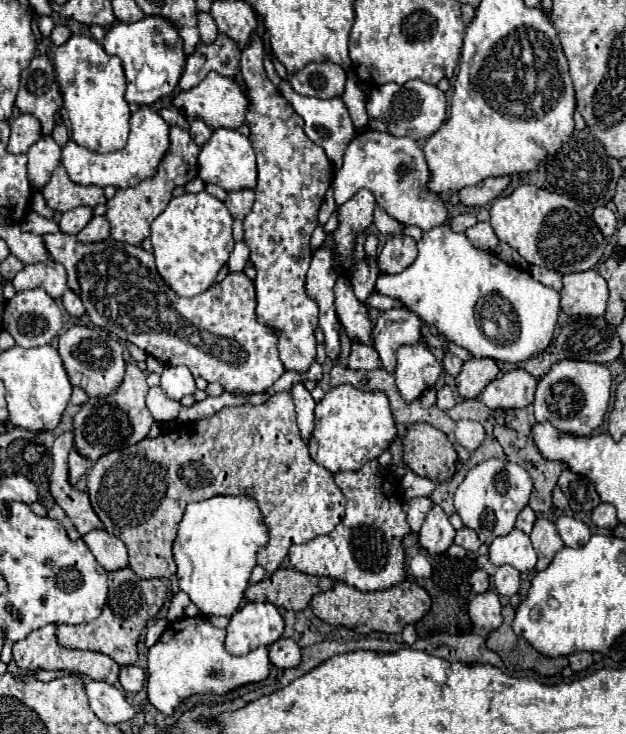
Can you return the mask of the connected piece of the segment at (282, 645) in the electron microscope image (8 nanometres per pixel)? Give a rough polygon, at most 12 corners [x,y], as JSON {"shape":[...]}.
{"shape":[[290,638],[268,646],[270,662],[282,670],[300,664],[300,648]]}

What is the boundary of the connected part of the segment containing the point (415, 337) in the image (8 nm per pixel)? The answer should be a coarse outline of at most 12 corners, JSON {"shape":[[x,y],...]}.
{"shape":[[408,308],[380,314],[374,348],[386,372],[400,344],[420,340],[422,320]]}

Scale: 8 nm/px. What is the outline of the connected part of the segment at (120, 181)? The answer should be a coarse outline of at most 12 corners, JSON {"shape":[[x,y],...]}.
{"shape":[[148,106],[132,114],[122,150],[68,142],[62,166],[82,186],[136,186],[156,174],[170,124]]}

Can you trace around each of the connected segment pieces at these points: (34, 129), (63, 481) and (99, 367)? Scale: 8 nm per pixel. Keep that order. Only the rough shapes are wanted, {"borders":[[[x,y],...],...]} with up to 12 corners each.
{"borders":[[[30,114],[10,120],[10,154],[26,154],[40,140],[40,122]],[[74,432],[50,450],[50,492],[80,536],[102,530],[88,494],[68,484],[68,454]],[[98,326],[58,336],[70,384],[88,396],[120,388],[120,342]]]}

